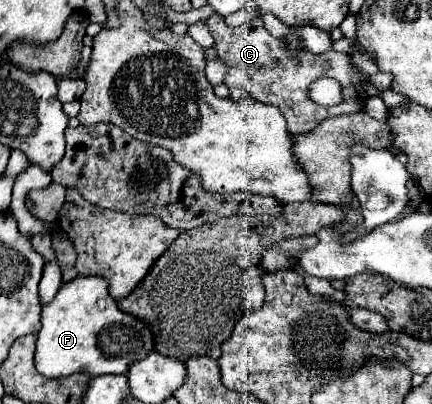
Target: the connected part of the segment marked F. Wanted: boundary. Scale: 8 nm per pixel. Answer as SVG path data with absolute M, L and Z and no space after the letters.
M77 276L59 288L53 302L43 306L41 330L35 350L35 366L47 378L83 372L87 376L127 374L131 364L155 350L155 334L147 322L119 310L101 276Z

